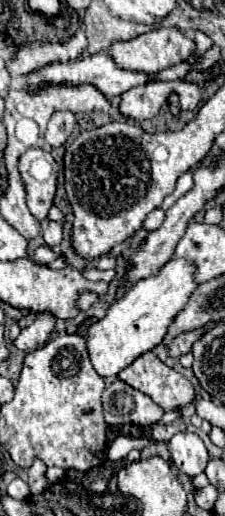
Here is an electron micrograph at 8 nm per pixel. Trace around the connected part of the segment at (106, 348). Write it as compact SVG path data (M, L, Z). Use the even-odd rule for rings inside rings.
M171 259L157 275L149 279L141 279L127 295L117 299L105 313L103 319L95 321L87 329L87 351L93 369L101 377L115 377L127 365L131 365L139 355L157 347L169 323L185 307L189 295L197 289L193 283L193 267L183 259Z

